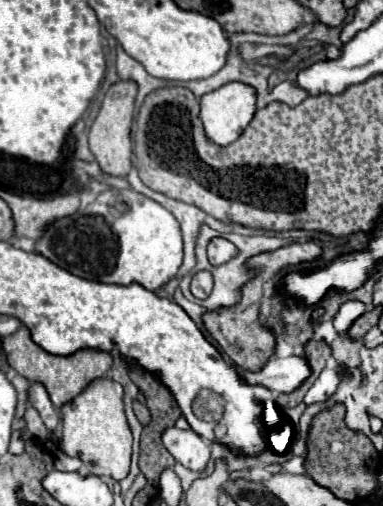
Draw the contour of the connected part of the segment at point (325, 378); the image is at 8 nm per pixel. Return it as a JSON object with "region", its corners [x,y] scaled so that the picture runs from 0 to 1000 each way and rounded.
{"region":[[[849,723],[833,739],[833,747],[817,755],[817,763],[796,779],[796,798],[822,798],[822,794],[849,794],[854,787],[869,783],[869,775],[885,763],[885,735],[869,723]]]}

